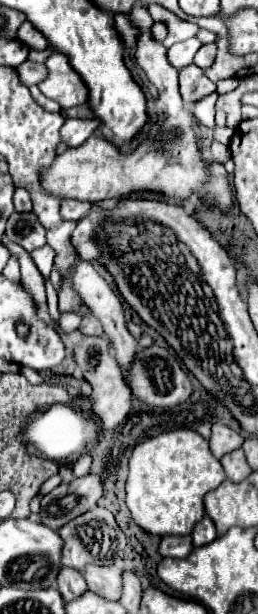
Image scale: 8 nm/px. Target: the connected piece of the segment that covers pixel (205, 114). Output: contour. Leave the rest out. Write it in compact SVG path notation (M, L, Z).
M210 94L208 98L196 102L194 106L194 116L200 120L200 124L208 126L208 128L214 128L214 108L216 108L216 100L218 100L218 94Z

